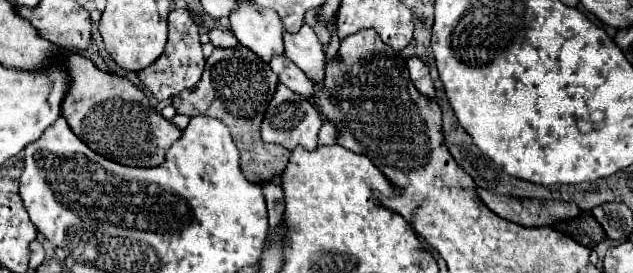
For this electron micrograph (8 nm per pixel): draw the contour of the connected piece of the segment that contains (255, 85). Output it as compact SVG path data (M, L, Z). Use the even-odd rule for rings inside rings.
M214 49L206 61L206 71L196 87L184 89L172 99L178 113L196 117L208 115L220 119L232 133L232 139L240 151L240 169L250 183L268 183L274 175L282 173L288 165L290 153L280 145L270 145L260 139L260 123L268 101L272 99L278 85L278 77L272 73L270 65L260 61L250 49Z

